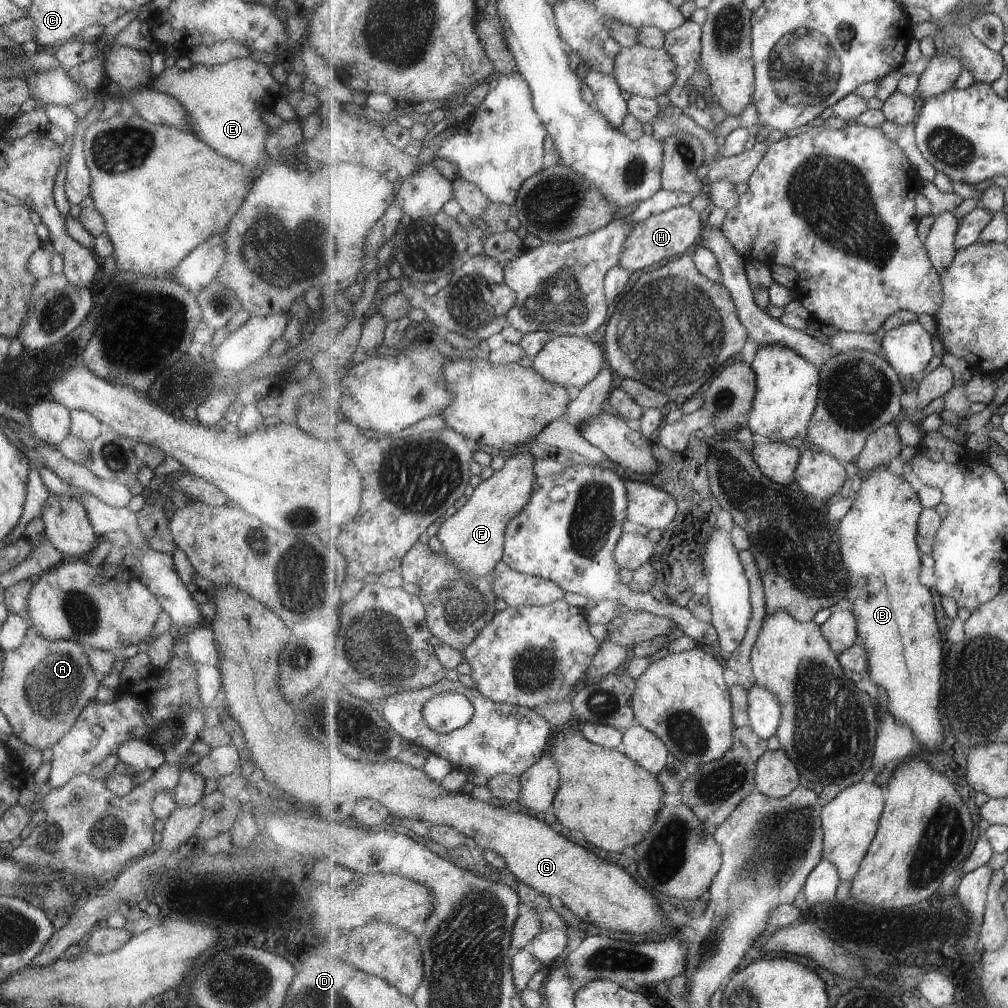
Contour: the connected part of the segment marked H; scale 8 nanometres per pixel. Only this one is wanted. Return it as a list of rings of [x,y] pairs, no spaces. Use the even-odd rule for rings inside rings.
[[[687,204],[687,206],[677,206],[677,208],[671,208],[667,212],[649,216],[647,220],[639,222],[633,228],[631,236],[627,238],[619,266],[627,268],[631,272],[637,272],[637,270],[643,270],[647,266],[657,264],[661,260],[667,260],[667,258],[673,258],[679,254],[685,255],[689,246],[695,246],[702,240],[706,215],[706,212],[692,210]]]

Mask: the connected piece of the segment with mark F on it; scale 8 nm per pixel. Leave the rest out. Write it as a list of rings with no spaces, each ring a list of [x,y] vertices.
[[[529,452],[508,454],[505,466],[478,485],[462,508],[451,512],[439,523],[438,539],[457,568],[471,572],[473,576],[487,576],[496,571],[504,556],[507,524],[523,512],[535,490],[536,462]]]

